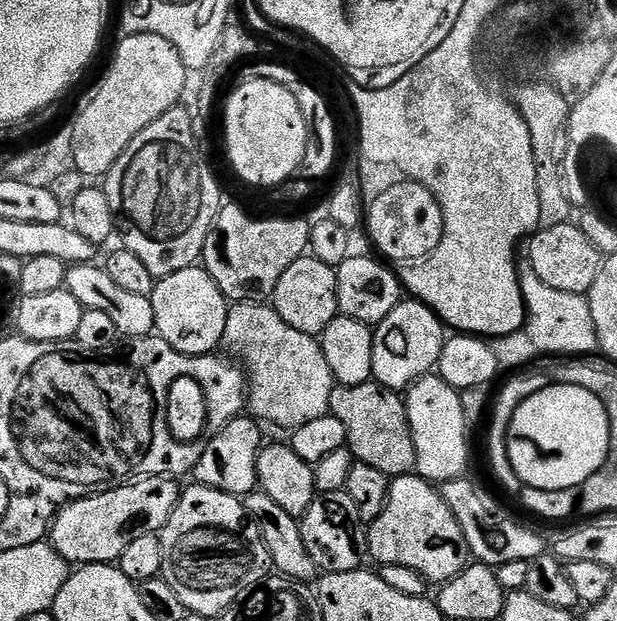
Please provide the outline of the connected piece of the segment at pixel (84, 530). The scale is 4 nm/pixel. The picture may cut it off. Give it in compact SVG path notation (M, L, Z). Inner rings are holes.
M168 476L141 477L113 490L69 502L52 519L50 544L69 564L115 563L130 540L164 529L182 493L175 484Z

